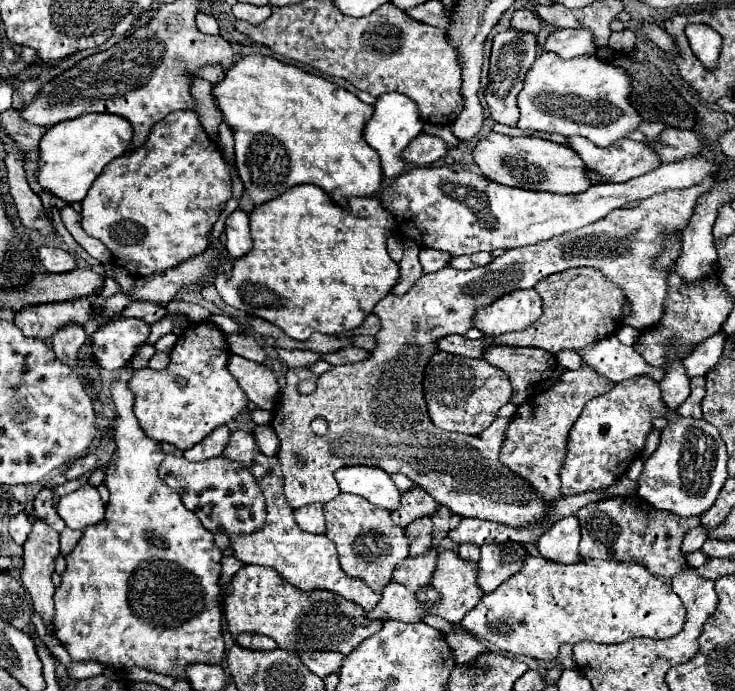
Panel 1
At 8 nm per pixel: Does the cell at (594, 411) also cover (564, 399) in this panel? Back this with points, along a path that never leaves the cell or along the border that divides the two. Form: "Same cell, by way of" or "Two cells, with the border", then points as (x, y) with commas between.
Two cells, with the border (570, 431), (572, 425), (576, 423), (576, 419), (584, 410), (586, 403), (600, 395), (604, 395), (604, 393), (608, 393), (611, 389)

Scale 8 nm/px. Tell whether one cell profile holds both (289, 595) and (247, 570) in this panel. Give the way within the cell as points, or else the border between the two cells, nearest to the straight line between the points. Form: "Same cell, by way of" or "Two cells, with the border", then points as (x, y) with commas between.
Same cell, by way of (278, 590), (266, 576)

